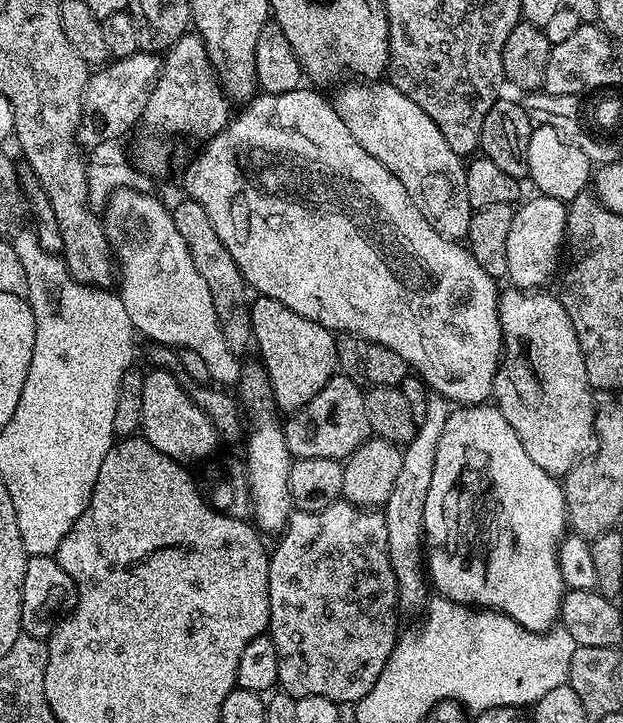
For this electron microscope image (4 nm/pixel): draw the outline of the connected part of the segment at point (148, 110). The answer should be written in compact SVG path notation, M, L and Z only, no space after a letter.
M186 34L178 38L178 42L174 42L163 57L160 77L146 102L142 120L156 132L177 132L180 136L211 138L217 136L228 125L230 119L228 107L230 107L230 101L224 95L224 88L216 76L216 71L212 68L203 38L195 34Z

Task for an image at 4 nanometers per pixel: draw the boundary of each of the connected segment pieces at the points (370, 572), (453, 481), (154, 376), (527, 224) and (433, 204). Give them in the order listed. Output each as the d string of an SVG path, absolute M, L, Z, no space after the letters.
M341 498L334 501L326 510L317 512L293 511L288 517L288 524L279 533L280 541L276 549L271 549L268 558L268 593L270 594L270 614L268 615L267 635L274 642L274 650L278 650L278 678L276 679L279 691L290 694L296 701L307 696L330 698L341 706L355 705L366 694L370 694L370 686L378 682L378 674L386 666L390 654L398 643L396 632L396 616L398 605L396 602L396 579L394 566L390 566L390 550L386 546L386 518L383 511L360 508L357 504L349 504Z
M483 403L460 406L449 411L442 438L438 441L437 457L434 458L434 474L430 478L430 490L426 490L426 506L424 507L426 571L431 587L439 595L445 596L447 600L453 600L456 604L467 604L474 608L501 612L503 616L508 616L514 622L518 622L518 626L531 632L549 631L560 619L560 603L566 591L562 572L559 570L559 548L568 527L563 483L546 470L542 470L542 466L537 466L530 458L530 454L522 450L522 442L518 434L514 434L510 422L502 418L499 408Z
M164 368L149 371L145 375L143 397L145 400L142 402L142 418L139 431L144 439L150 442L150 446L154 446L154 450L166 454L171 460L181 462L200 459L200 461L203 461L215 453L212 451L215 450L216 444L218 445L216 427L210 422L210 418L206 418L206 414L202 410L198 410L198 406L194 406L190 394L186 390L182 390L179 379L173 373Z
M539 194L533 197L533 200L526 201L525 199L512 214L510 238L506 238L507 279L518 288L540 290L547 285L544 283L555 274L556 267L558 267L557 272L561 267L562 249L566 244L564 231L568 206L565 201L558 198Z
M368 82L363 86L365 88L341 87L339 89L341 92L334 96L336 113L340 115L342 122L346 122L346 127L350 129L350 134L354 134L358 146L362 146L366 154L374 154L374 158L378 158L378 162L382 162L382 166L386 166L386 170L390 170L394 178L402 182L414 206L422 210L422 218L426 218L426 222L430 222L430 226L434 226L434 230L438 230L440 236L446 236L457 242L463 241L468 235L470 218L473 214L467 198L465 161L458 154L454 154L454 150L450 150L446 138L442 138L442 130L438 130L438 126L430 122L430 114L426 114L422 106L410 102L410 98L406 98L406 94L399 92L391 82Z

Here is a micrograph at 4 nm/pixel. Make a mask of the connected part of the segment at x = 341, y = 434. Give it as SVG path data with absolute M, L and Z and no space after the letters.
M343 374L332 376L330 382L326 382L326 386L318 390L318 394L310 398L310 402L306 402L306 406L291 413L283 421L288 453L298 460L302 458L330 458L341 462L347 460L354 454L354 450L358 450L358 446L362 446L362 442L366 442L373 435L370 418L366 418L364 394L365 389L349 376Z

